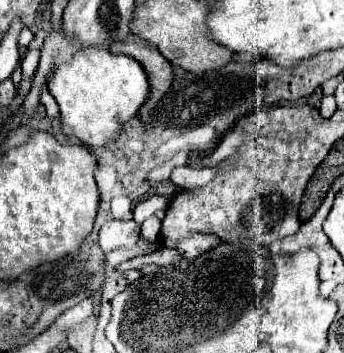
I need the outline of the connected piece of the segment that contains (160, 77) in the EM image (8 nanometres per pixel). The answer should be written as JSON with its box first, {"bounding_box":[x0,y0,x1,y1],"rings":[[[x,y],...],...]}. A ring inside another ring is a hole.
{"bounding_box":[110,34,174,122],"rings":[[[130,34],[130,38],[126,38],[126,42],[114,42],[114,46],[110,46],[110,52],[130,54],[130,58],[136,58],[138,62],[142,62],[142,66],[150,78],[150,98],[142,106],[140,118],[142,118],[142,122],[150,122],[150,114],[152,114],[154,106],[164,98],[164,94],[168,92],[168,88],[174,80],[172,64],[160,54],[160,50],[154,44],[150,44],[142,38],[136,38],[134,34]]]}

